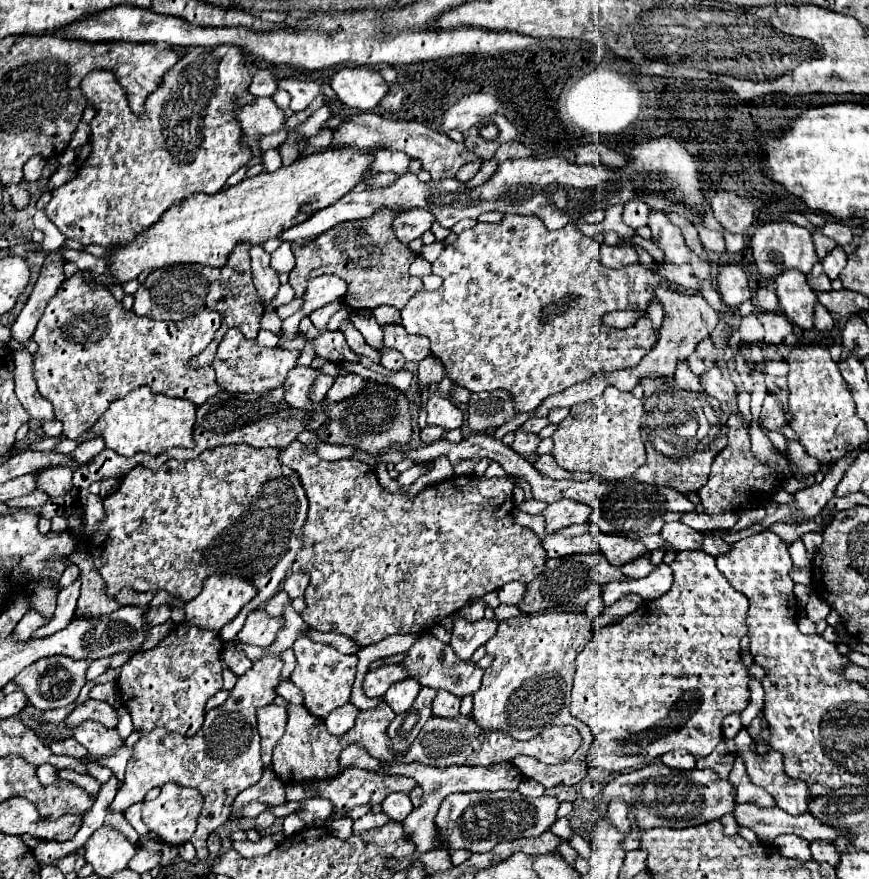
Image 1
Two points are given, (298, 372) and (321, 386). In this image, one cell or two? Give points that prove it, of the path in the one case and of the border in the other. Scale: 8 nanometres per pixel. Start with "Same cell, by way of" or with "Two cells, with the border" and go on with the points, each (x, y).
Two cells, with the border (318, 406), (309, 399), (309, 391), (311, 385), (313, 385), (313, 383), (315, 382), (315, 379), (317, 379), (319, 375), (322, 375)

